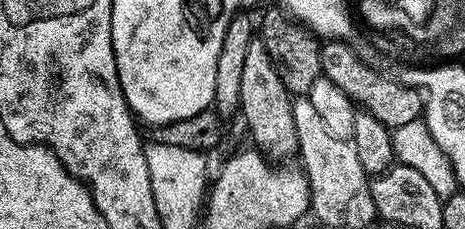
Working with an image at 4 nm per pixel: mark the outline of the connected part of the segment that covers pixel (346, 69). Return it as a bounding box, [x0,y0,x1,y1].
[321,40,423,130]

